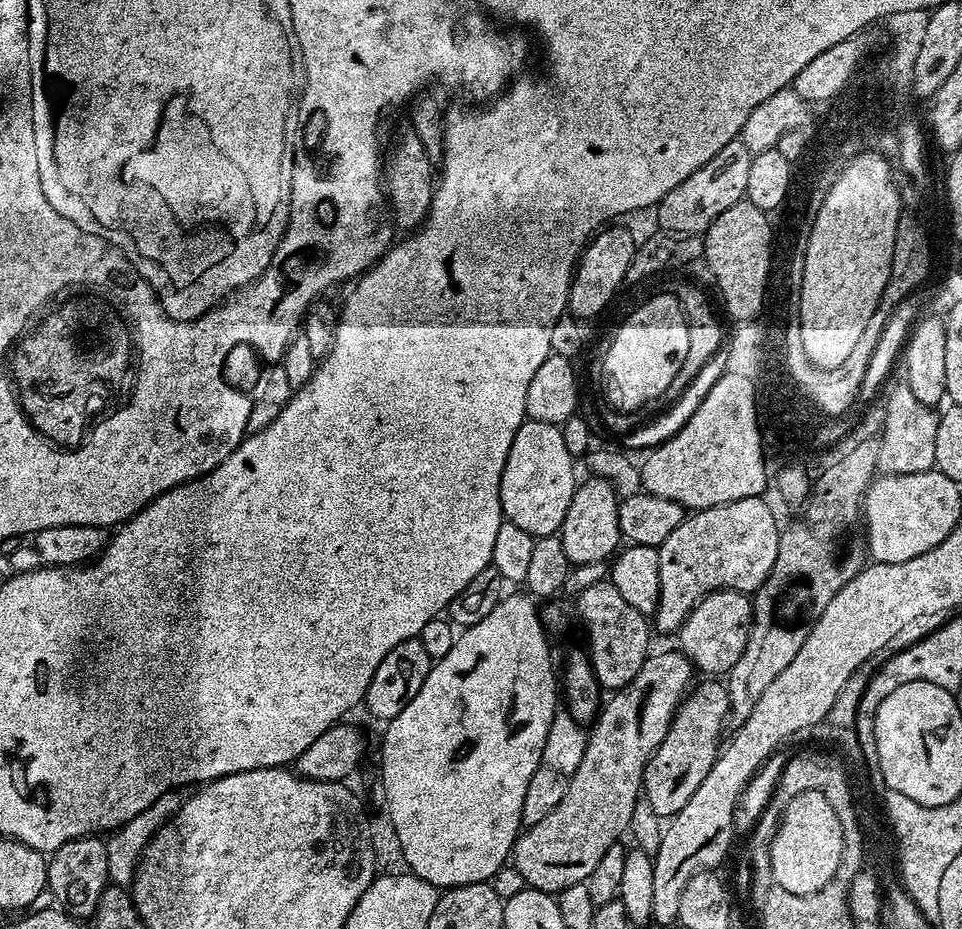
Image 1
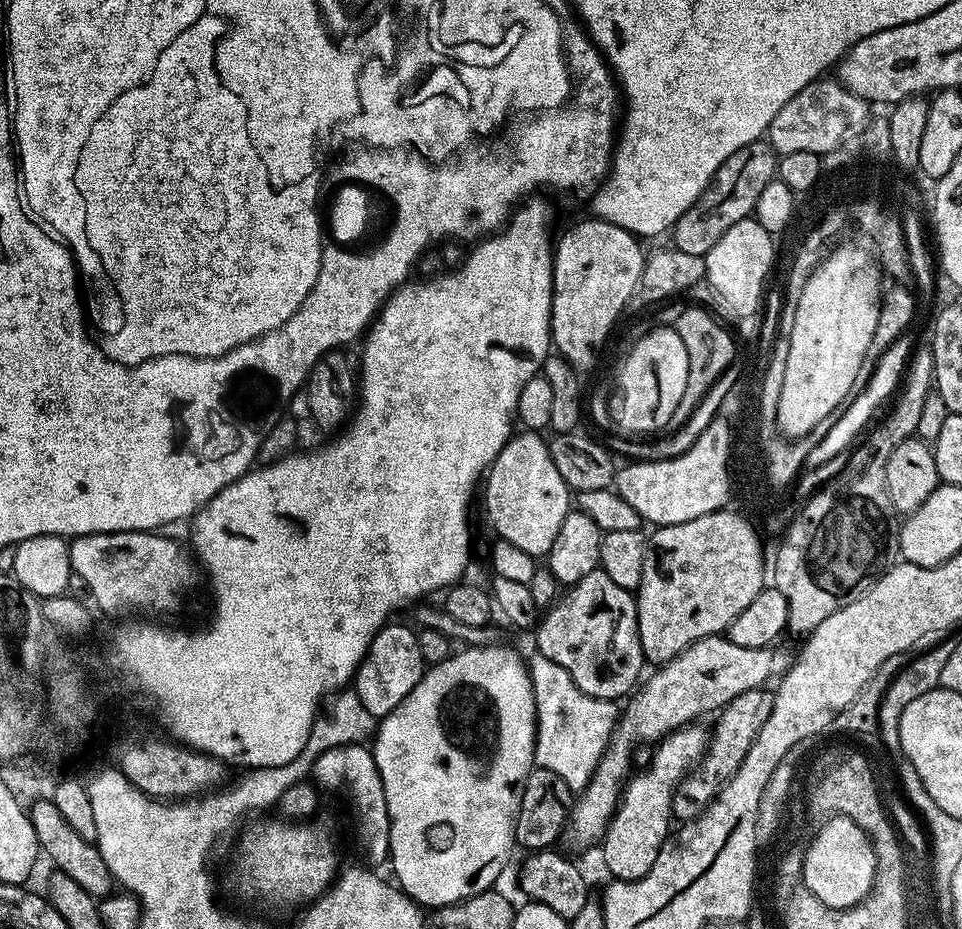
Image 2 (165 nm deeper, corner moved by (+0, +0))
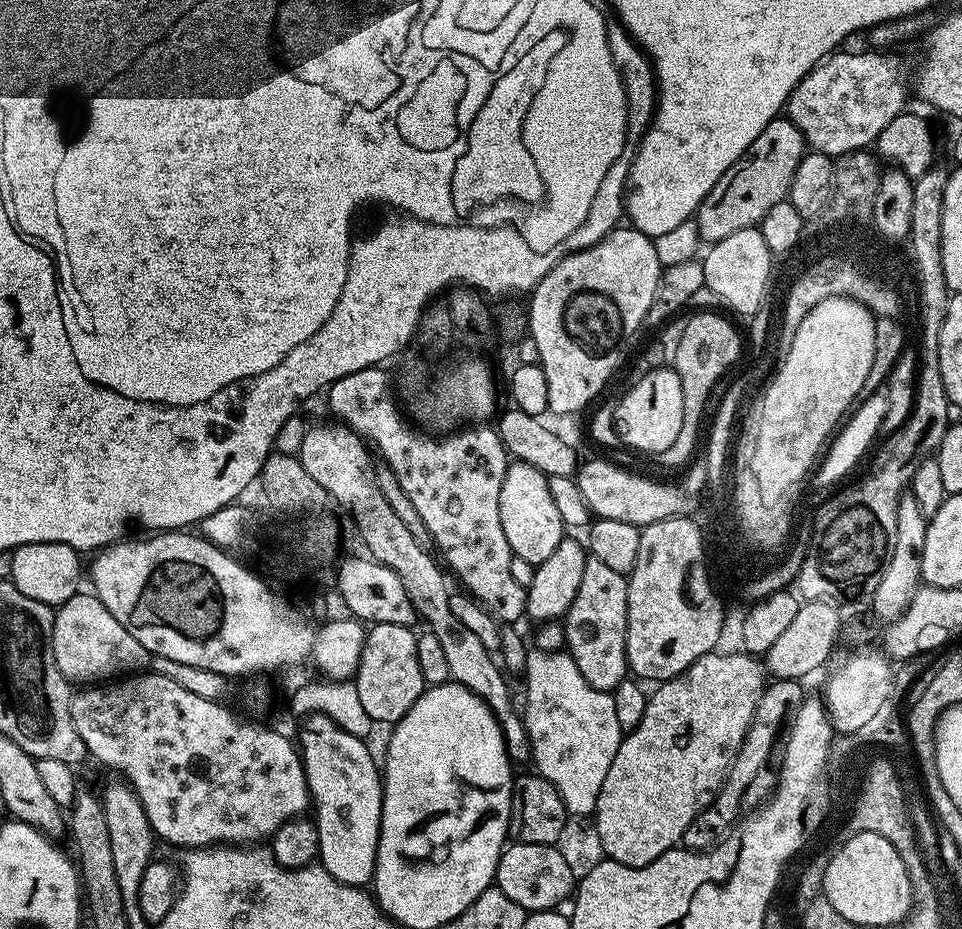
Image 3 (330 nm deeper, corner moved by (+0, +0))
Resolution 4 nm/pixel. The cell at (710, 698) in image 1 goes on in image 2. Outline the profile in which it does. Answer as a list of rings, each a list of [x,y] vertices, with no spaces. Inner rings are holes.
[[[755,688],[746,690],[746,694],[738,694],[738,698],[734,698],[727,706],[720,709],[715,717],[716,725],[711,725],[704,757],[676,787],[676,793],[672,799],[673,821],[696,820],[716,799],[726,781],[735,774],[738,766],[742,766],[742,758],[746,758],[746,750],[754,746],[754,738],[758,738],[758,730],[762,730],[772,709],[772,698],[771,691]]]

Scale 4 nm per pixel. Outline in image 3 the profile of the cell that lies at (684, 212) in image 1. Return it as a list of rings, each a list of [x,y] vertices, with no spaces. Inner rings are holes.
[[[777,118],[750,142],[747,152],[714,182],[710,194],[700,203],[694,221],[700,231],[701,241],[709,245],[717,244],[730,234],[738,234],[743,228],[755,228],[760,219],[778,202],[782,202],[791,188],[791,179],[798,164],[805,156],[804,136],[786,118]]]

